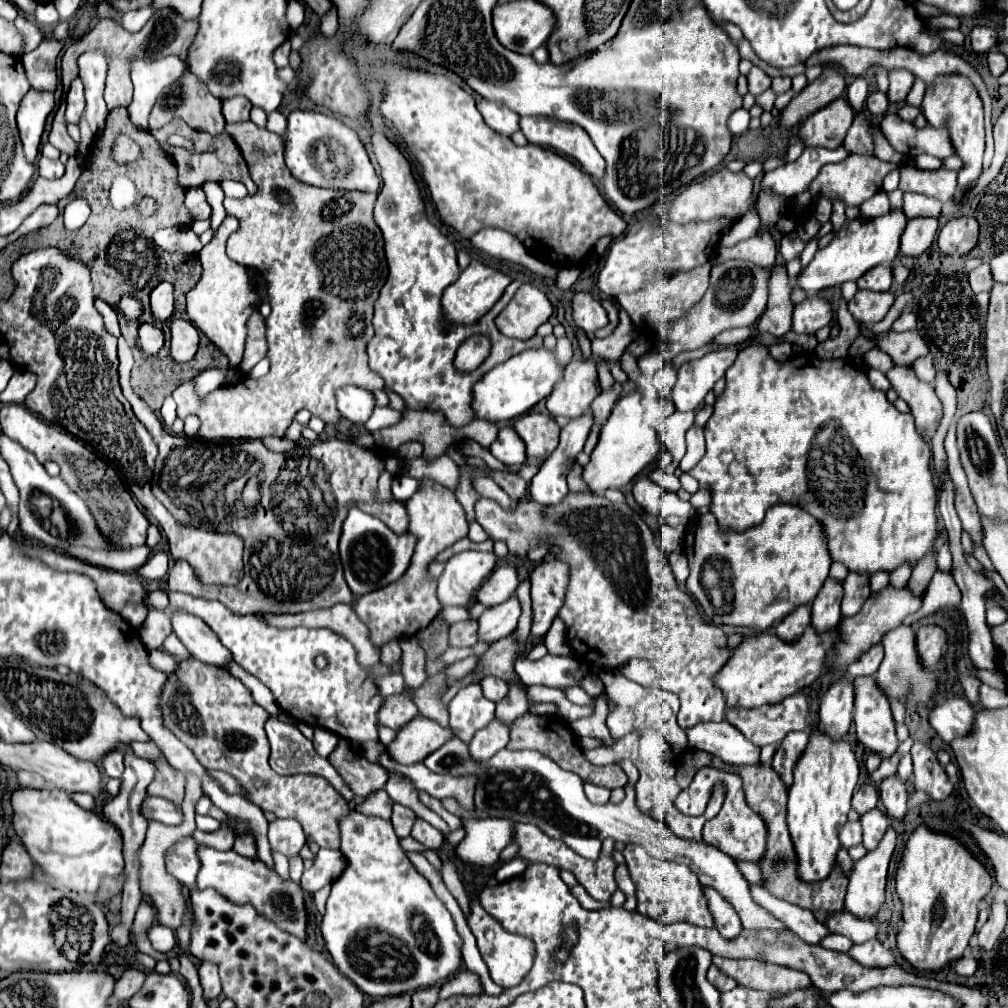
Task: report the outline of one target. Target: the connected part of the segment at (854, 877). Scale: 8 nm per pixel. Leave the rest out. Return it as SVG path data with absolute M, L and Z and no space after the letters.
M888 828L878 848L866 852L864 858L854 862L844 902L846 912L858 918L872 918L872 914L876 914L876 910L884 904L886 872L894 846L896 832L894 828Z

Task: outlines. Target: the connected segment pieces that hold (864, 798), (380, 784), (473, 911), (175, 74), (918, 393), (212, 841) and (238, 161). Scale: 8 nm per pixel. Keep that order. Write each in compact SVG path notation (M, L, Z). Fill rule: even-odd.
M862 784L854 796L852 796L852 808L858 812L858 814L864 814L868 810L872 810L874 806L878 804L878 790L876 786L872 784Z
M340 738L340 746L328 756L332 766L342 774L344 780L354 788L354 794L366 796L386 786L388 772L382 766L376 766L362 758L344 738Z
M464 884L468 900L470 900L470 916L468 916L468 926L472 930L472 934L476 936L478 942L478 950L482 954L482 960L488 966L490 978L502 986L502 988L512 988L518 986L524 976L528 974L528 970L532 968L532 960L534 960L534 942L530 942L530 938L526 936L518 936L512 934L508 930L502 928L502 924L492 918L486 910L482 910L482 904L478 900L478 888L474 884Z
M176 56L162 60L134 58L130 62L133 77L133 99L128 107L130 119L138 128L147 130L148 114L154 106L154 98L184 72L184 64Z
M894 366L886 372L886 378L892 382L892 388L904 398L916 418L916 428L934 432L942 418L942 402L934 394L934 388L926 382L920 382L914 376L912 366Z
M220 828L220 830L210 832L210 834L196 830L194 832L194 838L196 838L196 842L206 844L206 846L212 846L216 850L230 850L234 846L236 834L232 834L232 830L228 830L228 828Z
M176 120L176 122L170 122L166 124L164 128L160 130L154 130L152 132L156 136L156 140L162 144L162 148L166 152L170 152L170 146L168 146L168 136L172 134L182 134L184 138L188 138L192 142L192 152L186 156L176 156L174 154L174 160L178 164L178 182L184 186L184 188L194 188L194 186L202 186L206 182L222 182L222 180L238 180L242 182L248 190L256 190L250 174L248 174L248 166L242 158L242 152L238 148L238 144L234 142L234 138L230 138L228 132L222 132L218 136L212 136L208 132L198 132L198 130L192 130L188 128L186 122L182 120Z

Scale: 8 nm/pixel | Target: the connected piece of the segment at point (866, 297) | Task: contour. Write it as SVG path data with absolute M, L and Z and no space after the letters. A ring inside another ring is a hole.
M858 290L856 296L848 302L848 310L858 322L874 324L874 322L880 322L886 316L892 302L894 302L892 292Z

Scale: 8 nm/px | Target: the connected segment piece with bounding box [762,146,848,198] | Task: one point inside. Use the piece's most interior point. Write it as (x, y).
(793, 177)

